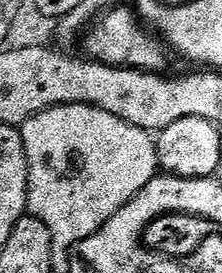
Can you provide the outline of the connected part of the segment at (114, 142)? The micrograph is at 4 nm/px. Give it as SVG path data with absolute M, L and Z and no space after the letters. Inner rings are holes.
M59 105L53 109L47 109L38 115L34 115L25 125L19 126L19 130L20 138L24 140L24 150L28 160L27 212L31 216L37 217L42 223L46 223L46 227L52 236L52 252L56 255L66 252L67 249L68 252L75 250L78 243L82 243L90 235L97 233L113 215L118 211L122 211L122 207L126 207L126 203L130 203L130 199L134 199L134 195L138 195L138 191L142 191L142 187L146 187L146 183L150 183L158 176L160 164L158 163L156 142L153 134L146 132L145 129L134 127L122 119L118 119L118 115L110 115L110 111L102 111L93 105Z

